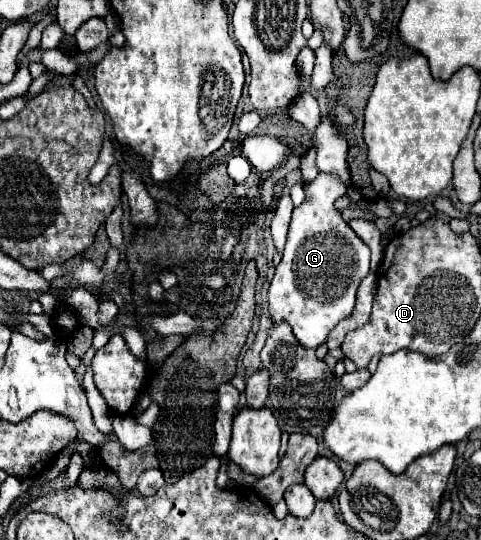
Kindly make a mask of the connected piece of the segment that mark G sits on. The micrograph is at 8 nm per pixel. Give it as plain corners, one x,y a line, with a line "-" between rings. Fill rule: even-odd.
319,172
317,178
305,186
305,202
293,210
289,236
285,244
285,254
281,264
275,270
273,282
269,286
269,318
273,322
285,322
291,326
295,338
305,348
317,348
325,342
327,334
337,326
339,320
347,318
355,308
355,292
359,282
369,274
369,246
349,228
349,224
341,218
339,210
335,210
335,200
347,194
347,186
337,180
337,176

